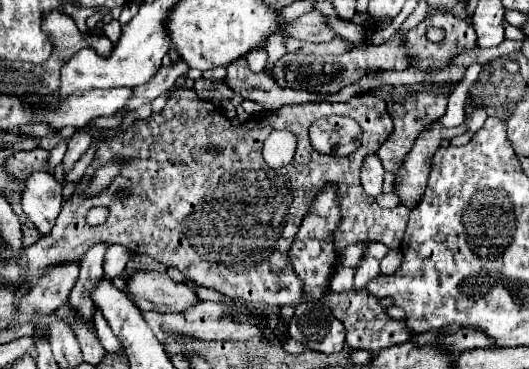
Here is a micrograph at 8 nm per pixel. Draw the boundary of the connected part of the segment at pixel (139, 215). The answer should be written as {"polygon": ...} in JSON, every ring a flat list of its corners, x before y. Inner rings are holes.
{"polygon":[[373,93,351,97,345,103,287,105,275,111,275,115,253,115,237,127,207,99,169,97,161,113,153,113,149,119,135,119,125,133,99,143,97,157,81,179,87,187,101,163,123,157,127,165,97,197,81,197,85,189,79,183,75,195,63,205,51,235,41,237,23,253,21,261,29,269,27,279,37,279,51,263,79,261,95,241,107,241,125,245,133,253,149,255,167,267,177,267,193,285,211,287,249,305,261,309,297,305,303,289,287,259,287,251,303,215,327,181,335,181,341,189,343,219,335,231,337,251,361,241,381,241,387,247,401,247,407,227,407,207,383,209,373,197,365,195,359,183,359,171,365,159,363,149,349,157,337,157,313,151,309,143,309,125,317,117,349,107,365,107,367,117,383,117,383,121,369,119,369,153,375,153,391,133,391,119,385,111,385,101],[273,129,289,129,299,141,293,161,281,169,271,169,261,155,263,141],[119,189,127,189,131,195,117,201,115,193],[93,205,109,207,109,217,103,225,91,227,85,221]]}

